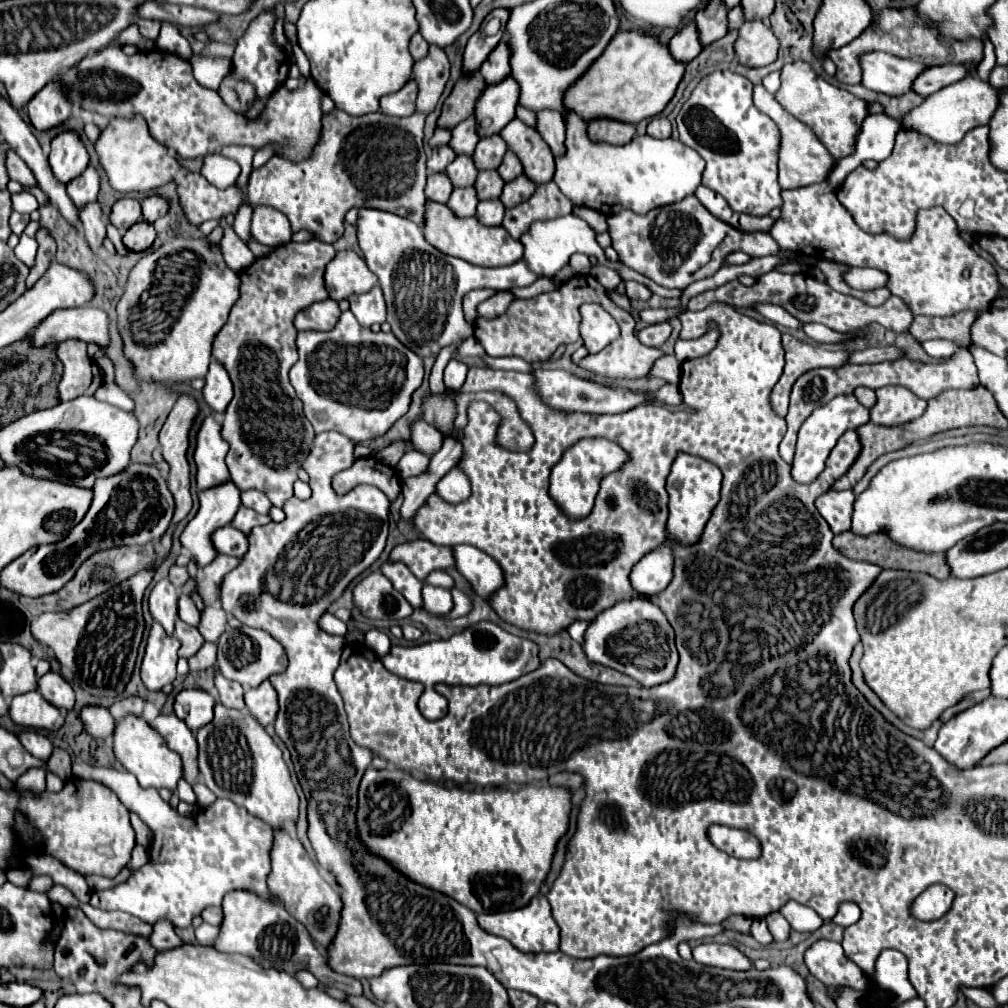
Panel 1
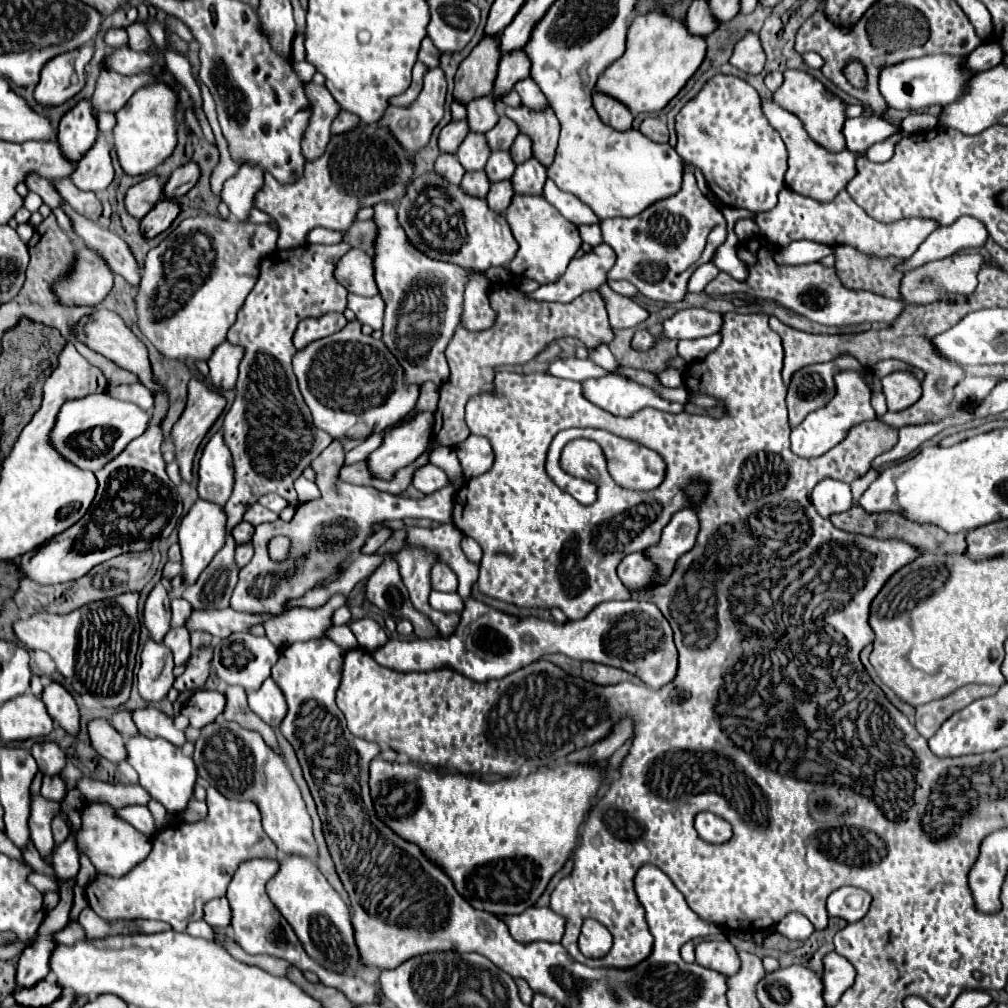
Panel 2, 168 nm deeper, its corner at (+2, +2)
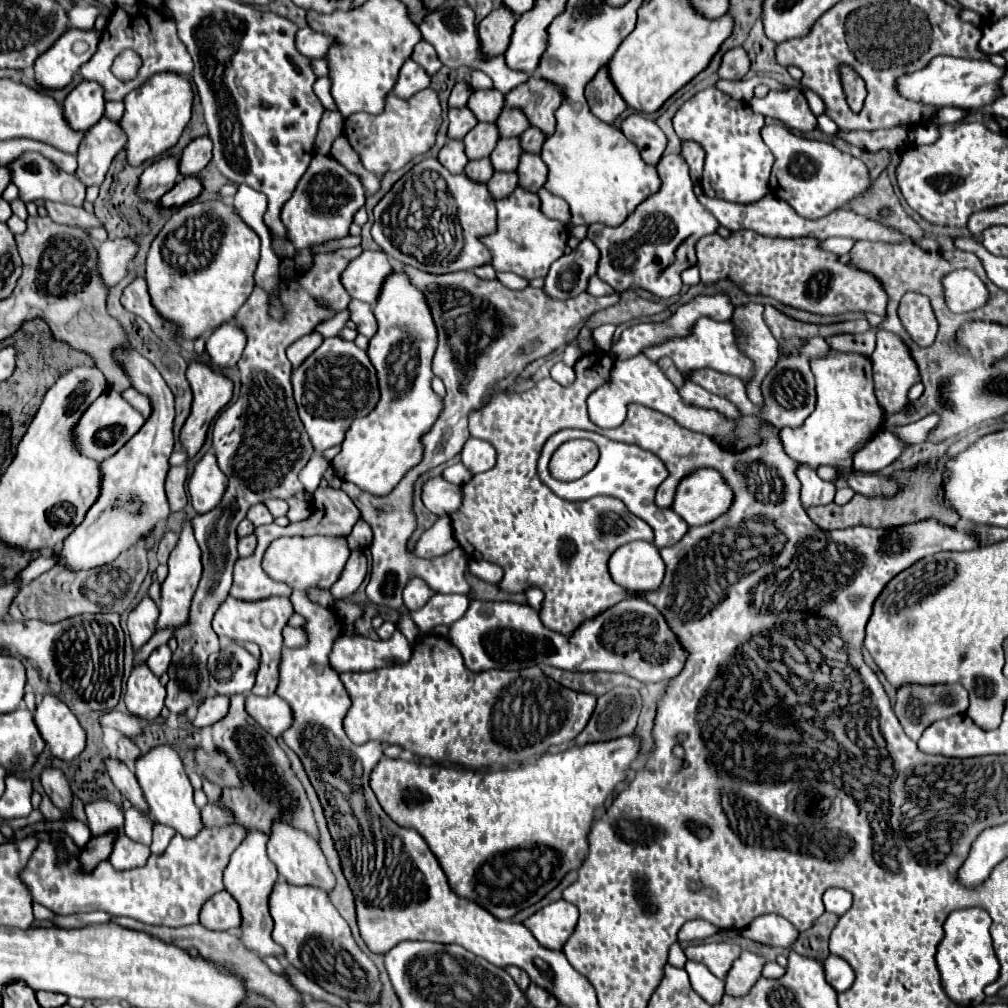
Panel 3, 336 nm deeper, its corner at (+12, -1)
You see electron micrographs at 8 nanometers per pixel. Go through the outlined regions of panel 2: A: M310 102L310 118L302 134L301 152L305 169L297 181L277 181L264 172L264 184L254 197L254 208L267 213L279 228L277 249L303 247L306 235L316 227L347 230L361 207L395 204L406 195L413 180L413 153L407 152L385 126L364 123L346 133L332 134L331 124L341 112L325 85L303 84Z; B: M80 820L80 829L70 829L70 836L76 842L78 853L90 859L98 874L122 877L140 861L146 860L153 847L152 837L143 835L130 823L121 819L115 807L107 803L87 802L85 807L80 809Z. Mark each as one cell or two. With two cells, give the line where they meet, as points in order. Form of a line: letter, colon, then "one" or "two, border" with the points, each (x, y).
A: two, border (333, 134), (324, 151), (316, 158), (305, 162)
B: one

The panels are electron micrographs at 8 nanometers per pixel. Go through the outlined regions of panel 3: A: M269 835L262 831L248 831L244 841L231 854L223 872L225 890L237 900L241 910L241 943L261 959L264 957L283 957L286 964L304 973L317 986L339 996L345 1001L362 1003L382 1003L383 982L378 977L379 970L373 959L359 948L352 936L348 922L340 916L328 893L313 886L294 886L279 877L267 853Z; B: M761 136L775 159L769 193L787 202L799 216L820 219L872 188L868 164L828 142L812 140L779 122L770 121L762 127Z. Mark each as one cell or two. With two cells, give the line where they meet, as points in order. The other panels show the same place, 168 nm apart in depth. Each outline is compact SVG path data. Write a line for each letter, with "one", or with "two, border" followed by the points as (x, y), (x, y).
A: two, border (279, 877), (271, 889), (268, 909), (273, 921), (270, 935), (283, 950), (283, 956)
B: one

